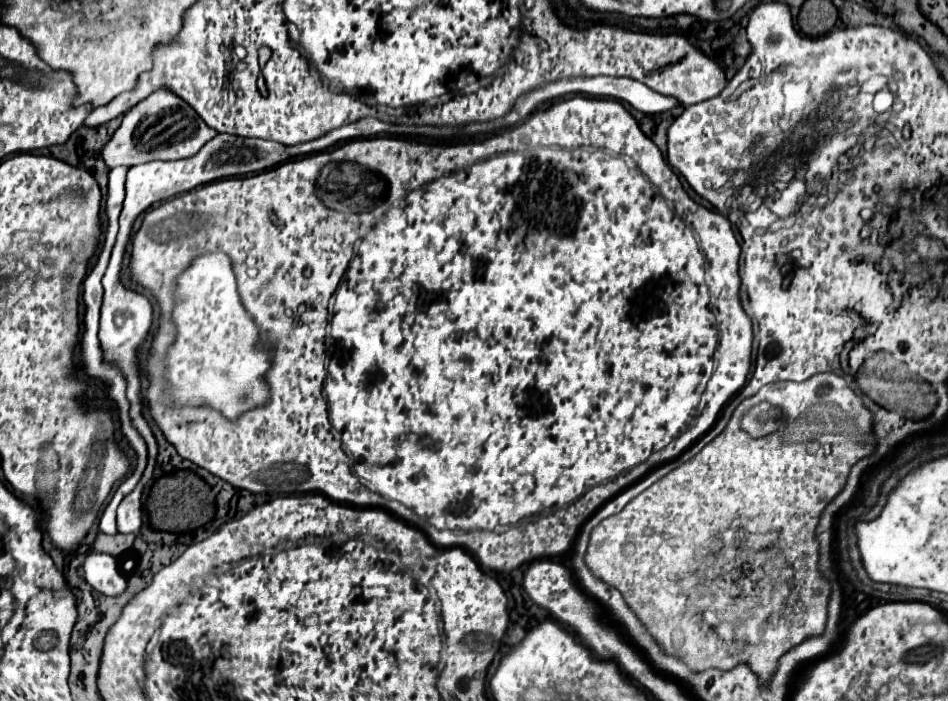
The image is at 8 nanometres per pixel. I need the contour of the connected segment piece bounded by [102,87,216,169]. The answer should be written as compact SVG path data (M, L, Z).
M160 87L126 113L102 155L110 169L118 165L140 165L152 159L186 159L198 153L214 135L216 131L210 129L184 99L174 95L170 89Z

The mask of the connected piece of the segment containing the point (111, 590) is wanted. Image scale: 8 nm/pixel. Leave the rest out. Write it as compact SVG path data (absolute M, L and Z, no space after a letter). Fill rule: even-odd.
M90 553L84 561L84 579L104 595L122 595L126 579L118 573L116 559L106 553Z

